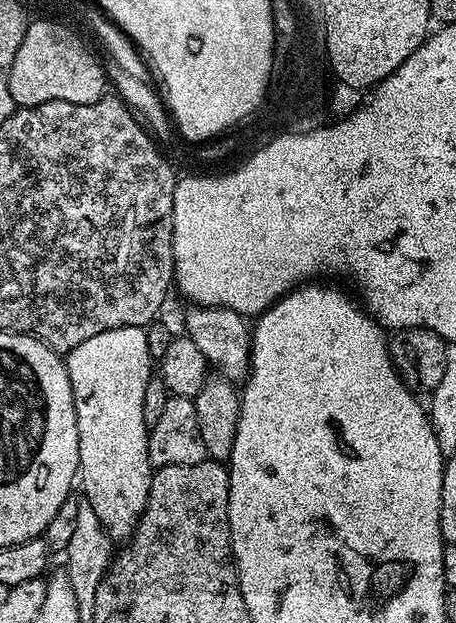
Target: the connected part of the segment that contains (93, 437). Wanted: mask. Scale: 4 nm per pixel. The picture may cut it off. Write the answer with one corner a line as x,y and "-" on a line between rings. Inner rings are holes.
121,327
120,329
108,329
104,333
96,333
96,337
88,337
88,341
83,341
80,345
76,345
76,349
72,349
70,354
65,356
64,362
68,369
68,377
72,385
72,393
74,394
74,408
76,409
76,425
78,426
78,440
80,441
80,491
84,494
84,501
88,505
92,505
96,517
100,517
100,525
104,525
104,529
108,533
108,537
112,541
129,540
134,534
136,525
140,521
140,517
146,508
148,501
148,489
150,488
150,476
152,468
150,458
148,457
148,441
146,440
148,428
144,421
144,389
148,385
148,381
152,378
152,360
148,353
148,337
145,330
140,327

